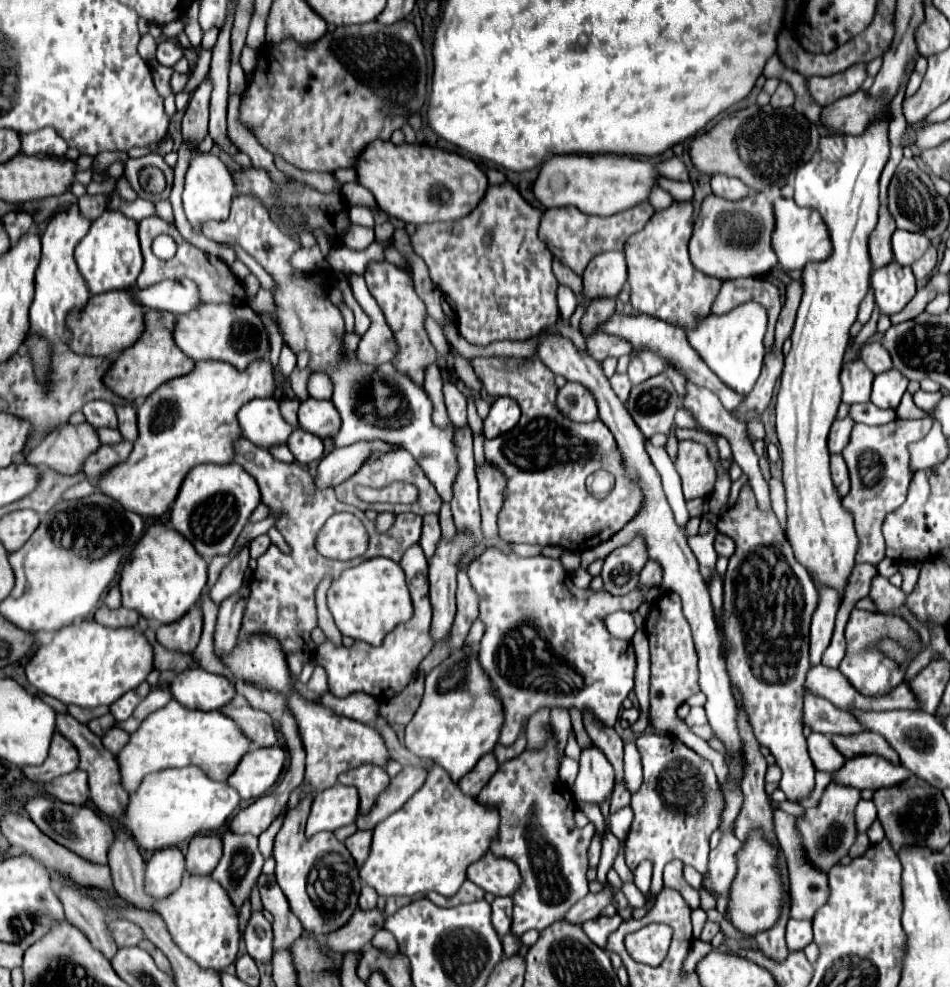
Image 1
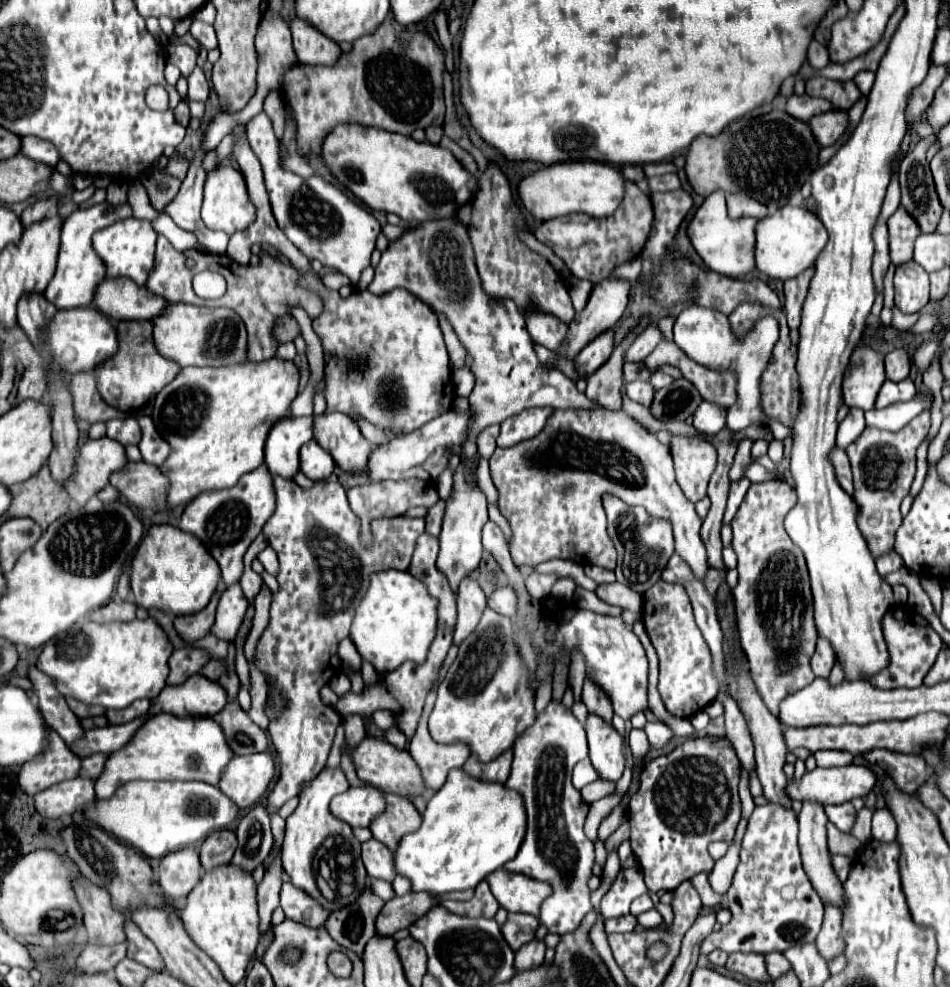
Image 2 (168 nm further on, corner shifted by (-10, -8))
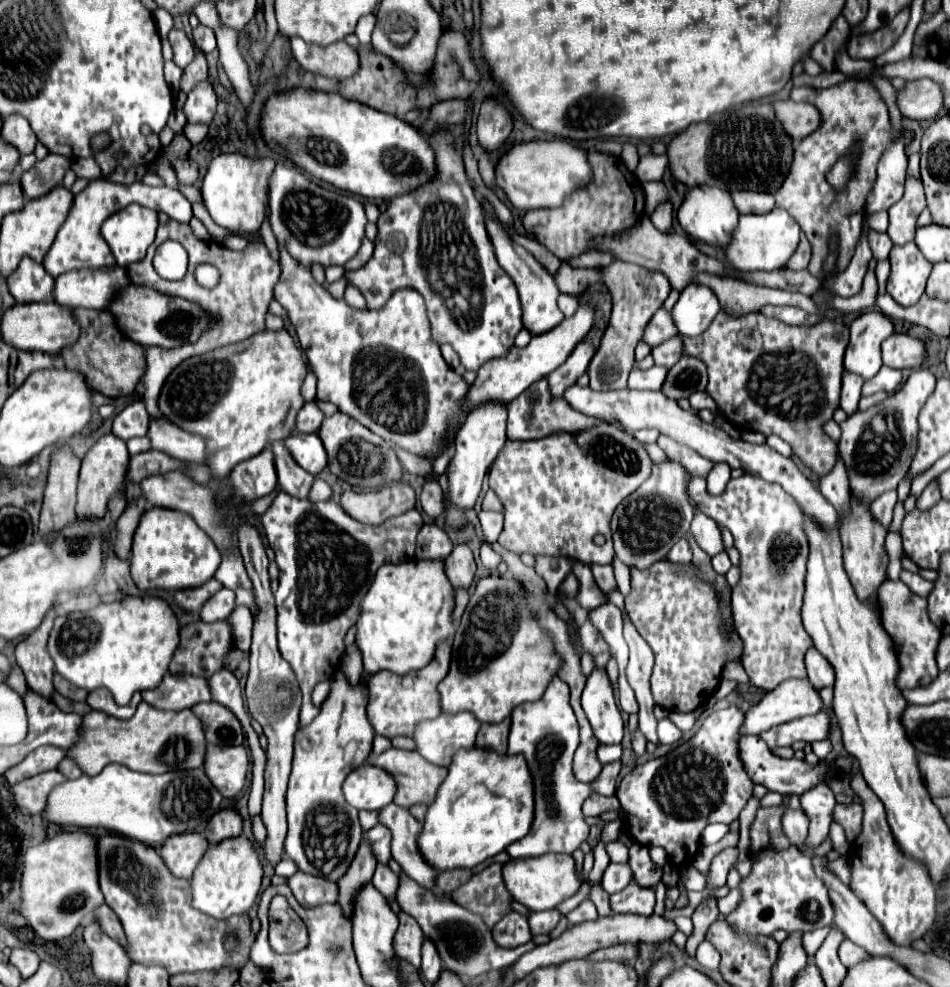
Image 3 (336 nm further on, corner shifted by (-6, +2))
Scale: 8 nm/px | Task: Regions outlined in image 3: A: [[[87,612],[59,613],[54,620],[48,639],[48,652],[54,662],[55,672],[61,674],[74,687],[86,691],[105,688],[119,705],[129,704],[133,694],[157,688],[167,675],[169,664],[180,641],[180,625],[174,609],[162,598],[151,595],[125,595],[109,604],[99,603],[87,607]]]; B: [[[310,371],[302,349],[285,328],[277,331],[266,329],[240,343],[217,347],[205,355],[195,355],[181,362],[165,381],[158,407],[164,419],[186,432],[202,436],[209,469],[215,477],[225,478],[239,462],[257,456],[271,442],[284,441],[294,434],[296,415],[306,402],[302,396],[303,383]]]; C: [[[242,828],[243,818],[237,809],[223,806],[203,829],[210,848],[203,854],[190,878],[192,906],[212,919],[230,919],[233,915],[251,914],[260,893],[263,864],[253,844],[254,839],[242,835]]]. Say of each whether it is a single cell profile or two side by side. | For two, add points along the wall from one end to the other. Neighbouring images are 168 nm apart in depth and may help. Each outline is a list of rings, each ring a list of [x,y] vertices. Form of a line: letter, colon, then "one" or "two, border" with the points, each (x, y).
A: one
B: one
C: two, border (242, 835), (225, 837), (219, 842), (210, 844)

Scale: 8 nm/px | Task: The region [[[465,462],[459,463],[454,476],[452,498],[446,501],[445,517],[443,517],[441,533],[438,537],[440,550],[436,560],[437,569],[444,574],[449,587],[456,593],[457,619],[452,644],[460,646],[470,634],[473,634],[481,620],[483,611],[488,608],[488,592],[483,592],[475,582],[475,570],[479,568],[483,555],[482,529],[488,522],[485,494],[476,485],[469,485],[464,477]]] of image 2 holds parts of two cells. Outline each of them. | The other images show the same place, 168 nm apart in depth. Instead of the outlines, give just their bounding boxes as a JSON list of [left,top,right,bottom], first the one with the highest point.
[[436,462,488,593],[452,576,488,646]]

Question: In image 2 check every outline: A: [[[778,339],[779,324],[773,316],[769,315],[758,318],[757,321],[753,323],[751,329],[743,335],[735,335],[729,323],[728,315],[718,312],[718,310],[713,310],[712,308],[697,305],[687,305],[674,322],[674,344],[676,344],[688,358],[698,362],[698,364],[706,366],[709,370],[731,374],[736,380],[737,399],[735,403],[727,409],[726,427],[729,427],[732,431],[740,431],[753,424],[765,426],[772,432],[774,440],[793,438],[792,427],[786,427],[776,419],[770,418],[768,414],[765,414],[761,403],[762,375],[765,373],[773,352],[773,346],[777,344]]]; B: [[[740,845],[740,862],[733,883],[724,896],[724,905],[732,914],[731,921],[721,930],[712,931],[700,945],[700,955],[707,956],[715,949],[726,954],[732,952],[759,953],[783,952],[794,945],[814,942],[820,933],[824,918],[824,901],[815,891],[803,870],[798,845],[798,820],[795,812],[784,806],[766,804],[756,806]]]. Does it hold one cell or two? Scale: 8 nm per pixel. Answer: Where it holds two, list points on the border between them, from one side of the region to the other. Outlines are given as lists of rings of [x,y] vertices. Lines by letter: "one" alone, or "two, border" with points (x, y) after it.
A: one
B: one

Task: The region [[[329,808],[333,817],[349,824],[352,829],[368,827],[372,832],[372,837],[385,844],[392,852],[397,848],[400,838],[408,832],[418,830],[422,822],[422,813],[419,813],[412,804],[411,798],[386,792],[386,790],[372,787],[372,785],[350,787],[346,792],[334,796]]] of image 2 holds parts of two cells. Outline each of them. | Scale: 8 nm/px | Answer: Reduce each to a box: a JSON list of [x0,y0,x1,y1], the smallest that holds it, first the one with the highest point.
[[330,787,385,827],[368,788,422,851]]

